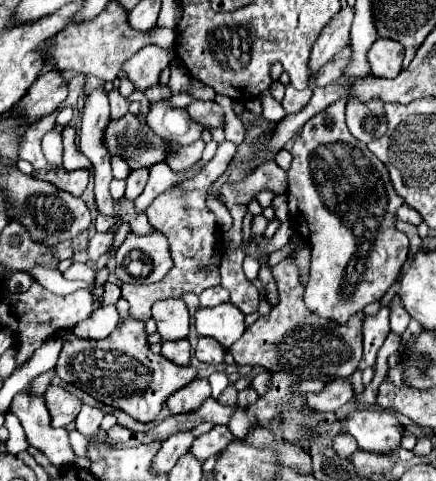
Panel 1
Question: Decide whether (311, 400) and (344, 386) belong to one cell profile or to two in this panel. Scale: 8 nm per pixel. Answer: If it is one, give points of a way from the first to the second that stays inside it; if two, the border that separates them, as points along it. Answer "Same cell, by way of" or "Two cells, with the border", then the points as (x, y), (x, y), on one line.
Same cell, by way of (327, 396)

